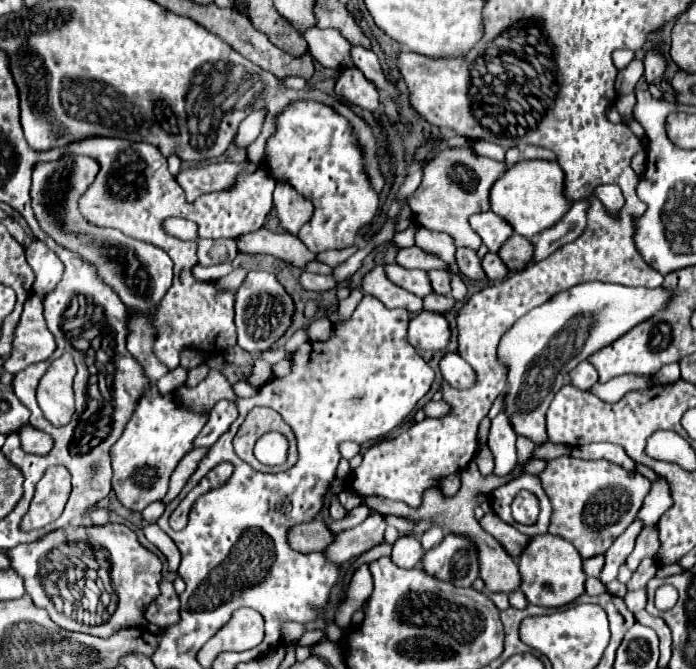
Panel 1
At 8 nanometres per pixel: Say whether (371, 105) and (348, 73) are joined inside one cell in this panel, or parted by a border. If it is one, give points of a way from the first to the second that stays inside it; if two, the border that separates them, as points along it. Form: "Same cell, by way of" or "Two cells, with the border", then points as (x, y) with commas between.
Same cell, by way of (354, 71)

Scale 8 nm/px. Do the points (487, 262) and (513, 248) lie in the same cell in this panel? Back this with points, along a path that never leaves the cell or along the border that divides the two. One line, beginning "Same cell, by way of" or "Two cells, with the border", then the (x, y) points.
Two cells, with the border (497, 253), (499, 255), (499, 258), (501, 258), (501, 260), (505, 263), (505, 266), (507, 266), (507, 268), (510, 270), (510, 274)

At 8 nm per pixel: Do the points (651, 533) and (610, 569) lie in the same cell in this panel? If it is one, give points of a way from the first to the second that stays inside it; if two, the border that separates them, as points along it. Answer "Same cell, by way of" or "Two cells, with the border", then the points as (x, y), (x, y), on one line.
Two cells, with the border (626, 564), (626, 561), (628, 561), (630, 555), (633, 553), (633, 550), (635, 549), (636, 539), (637, 536), (641, 533), (642, 527)

